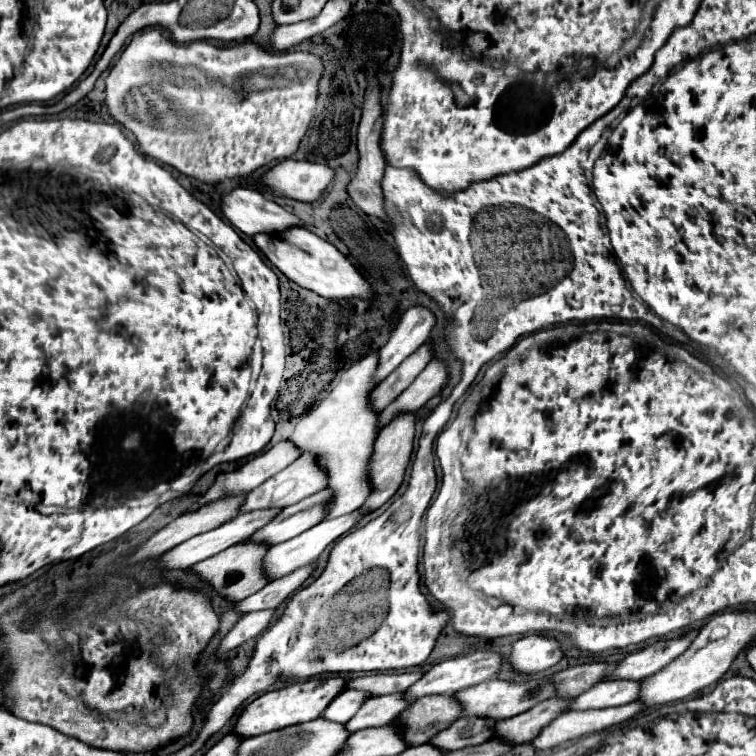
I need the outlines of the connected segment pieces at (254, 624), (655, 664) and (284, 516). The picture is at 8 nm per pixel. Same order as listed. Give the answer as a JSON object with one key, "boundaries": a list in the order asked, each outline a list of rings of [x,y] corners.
{"boundaries":[[[[265,609],[265,611],[255,611],[255,613],[247,613],[243,615],[237,625],[221,639],[221,645],[217,649],[217,653],[223,653],[223,651],[229,651],[229,649],[235,649],[239,647],[243,641],[249,641],[249,639],[255,639],[259,637],[267,625],[271,623],[273,619],[273,609]]],[[[691,631],[689,635],[681,639],[671,641],[659,641],[655,645],[649,645],[641,649],[639,653],[631,653],[625,659],[621,659],[605,677],[603,681],[641,681],[667,663],[671,663],[675,657],[679,657],[691,643],[691,639],[697,635],[697,631]]],[[[319,491],[291,507],[285,507],[271,523],[267,523],[267,527],[255,531],[255,535],[247,537],[245,541],[271,547],[297,537],[299,533],[317,525],[323,519],[323,515],[327,515],[329,497],[329,491]]]]}

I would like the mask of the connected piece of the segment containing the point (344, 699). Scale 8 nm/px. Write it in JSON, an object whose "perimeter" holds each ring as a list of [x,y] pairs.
{"perimeter":[[[343,691],[333,699],[333,703],[329,703],[321,717],[331,719],[333,723],[347,723],[359,711],[365,699],[369,699],[369,695],[363,691]]]}

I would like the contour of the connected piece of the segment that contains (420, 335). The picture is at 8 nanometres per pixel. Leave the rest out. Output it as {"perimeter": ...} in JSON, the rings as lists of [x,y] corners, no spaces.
{"perimeter":[[[411,307],[393,329],[389,341],[379,349],[379,363],[375,383],[381,383],[395,367],[401,365],[413,351],[417,351],[429,337],[435,325],[435,315],[423,307]]]}

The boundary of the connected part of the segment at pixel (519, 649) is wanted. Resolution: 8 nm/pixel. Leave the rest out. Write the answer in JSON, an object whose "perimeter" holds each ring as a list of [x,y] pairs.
{"perimeter":[[[531,635],[513,643],[509,653],[509,665],[519,675],[541,673],[559,663],[559,643],[551,637]]]}

